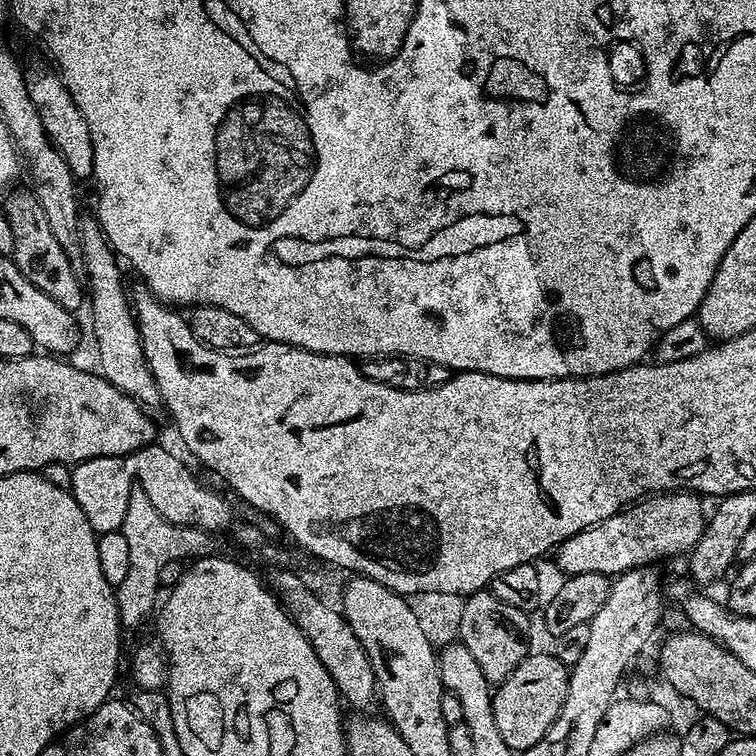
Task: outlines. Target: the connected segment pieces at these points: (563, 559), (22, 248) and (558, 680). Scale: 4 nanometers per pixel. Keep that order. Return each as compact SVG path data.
M677 490L663 494L653 494L645 499L637 500L610 518L566 538L555 549L556 564L564 571L565 577L578 574L602 574L609 578L621 576L632 568L649 565L652 560L660 560L663 556L676 556L679 552L691 553L694 545L700 541L706 523L705 501L691 490Z
M9 191L5 195L9 196L2 204L2 210L10 222L10 230L14 233L11 259L15 260L18 270L22 270L25 278L34 282L34 286L38 286L42 294L50 294L50 298L54 298L58 306L69 310L77 310L76 308L82 307L83 304L85 307L85 285L76 277L74 270L70 270L70 258L66 258L66 250L62 250L62 246L58 246L58 241L54 239L50 222L46 219L46 213L42 210L35 191L16 191Z
M544 652L529 654L495 689L492 698L494 722L498 722L498 731L502 733L506 746L510 746L516 754L523 754L547 734L554 718L558 718L568 693L569 665Z

